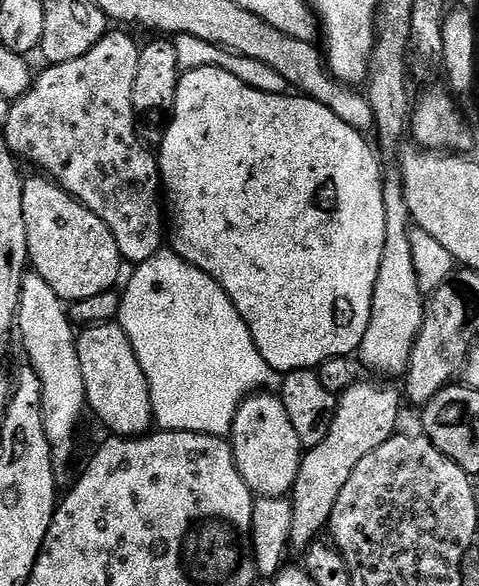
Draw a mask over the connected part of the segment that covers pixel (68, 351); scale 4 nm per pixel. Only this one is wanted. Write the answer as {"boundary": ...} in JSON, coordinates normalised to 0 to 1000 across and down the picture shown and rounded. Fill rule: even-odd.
{"boundary":[[[73,462],[50,469],[42,534],[33,539],[38,575],[50,587],[56,621],[79,640],[88,654],[88,708],[96,722],[96,749],[104,749],[109,783],[117,790],[119,809],[134,811],[142,785],[159,773],[159,730],[167,710],[180,705],[171,619],[163,619],[159,597],[161,563],[142,543],[136,515],[113,503],[113,490]]]}

